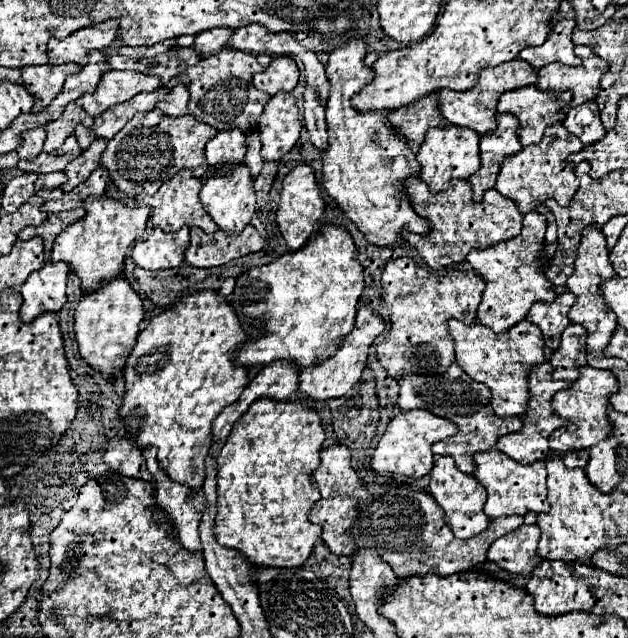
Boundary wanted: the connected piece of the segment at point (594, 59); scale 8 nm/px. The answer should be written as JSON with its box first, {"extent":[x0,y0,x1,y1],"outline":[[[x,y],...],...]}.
{"extent":[537,46,607,108],"outline":[[[577,46],[577,56],[583,60],[581,66],[561,66],[555,62],[537,70],[539,90],[573,92],[573,100],[567,104],[567,108],[575,108],[587,100],[593,100],[599,92],[601,74],[607,70],[607,62],[589,46]]]}

